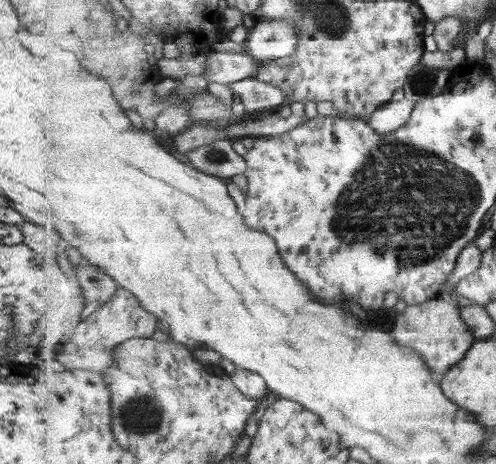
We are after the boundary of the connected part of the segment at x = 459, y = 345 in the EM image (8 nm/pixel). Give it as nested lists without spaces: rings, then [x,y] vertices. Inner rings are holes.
[[[444,291],[427,302],[408,305],[405,311],[396,317],[395,330],[392,334],[401,346],[408,346],[422,354],[433,374],[443,378],[452,366],[466,357],[477,338],[461,318],[461,306],[457,305],[454,294]]]

